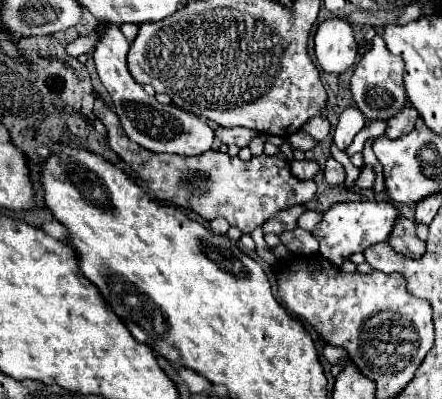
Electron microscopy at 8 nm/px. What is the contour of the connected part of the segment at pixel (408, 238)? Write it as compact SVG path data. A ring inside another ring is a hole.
M399 216L399 220L395 220L395 228L391 230L387 244L391 244L391 248L395 248L397 252L415 258L423 256L423 248L425 248L425 242L421 242L415 234L415 222L405 216Z

